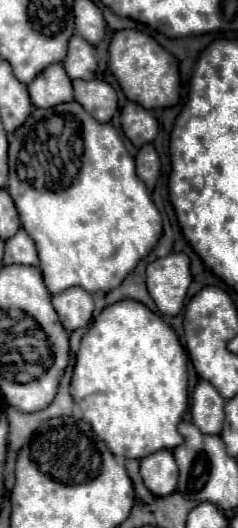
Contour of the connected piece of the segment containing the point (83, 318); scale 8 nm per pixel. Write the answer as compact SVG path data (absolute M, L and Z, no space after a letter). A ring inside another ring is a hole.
M67 289L65 293L55 295L53 307L57 309L61 323L65 325L67 331L85 327L91 321L95 309L91 293L85 293L85 289Z

